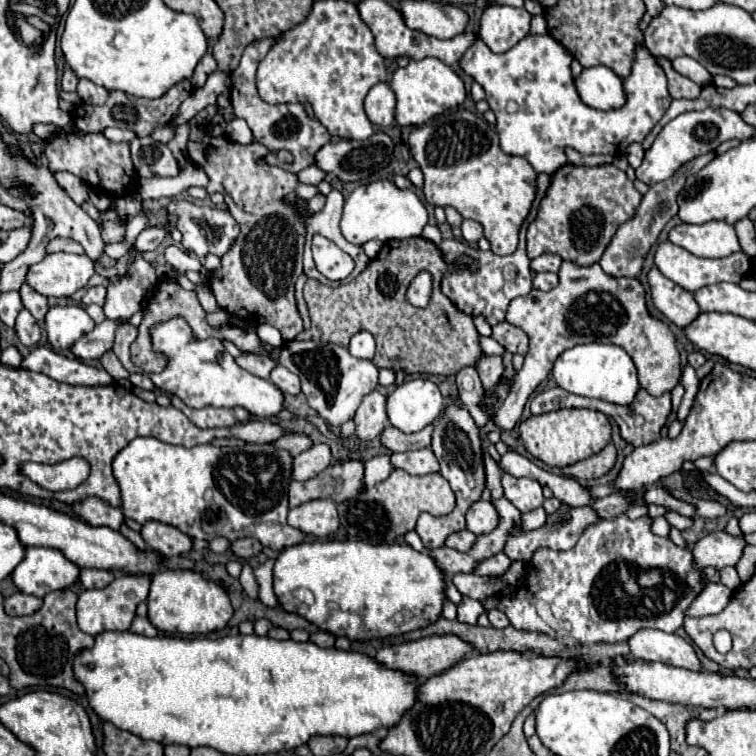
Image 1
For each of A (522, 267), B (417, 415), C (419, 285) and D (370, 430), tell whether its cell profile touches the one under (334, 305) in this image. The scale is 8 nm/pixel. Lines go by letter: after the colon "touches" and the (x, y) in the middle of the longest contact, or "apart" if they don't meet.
A: touches (443, 292)
B: touches (418, 375)
C: touches (411, 282)
D: apart

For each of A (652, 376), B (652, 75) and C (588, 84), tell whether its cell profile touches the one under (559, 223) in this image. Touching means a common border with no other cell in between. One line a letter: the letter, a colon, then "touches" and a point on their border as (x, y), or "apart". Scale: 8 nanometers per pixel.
A: touches (580, 264)
B: touches (558, 169)
C: apart

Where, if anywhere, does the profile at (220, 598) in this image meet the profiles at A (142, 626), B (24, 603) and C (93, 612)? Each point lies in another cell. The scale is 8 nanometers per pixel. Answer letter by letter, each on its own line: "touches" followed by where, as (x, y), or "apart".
A: touches (154, 624)
B: apart
C: touches (149, 588)

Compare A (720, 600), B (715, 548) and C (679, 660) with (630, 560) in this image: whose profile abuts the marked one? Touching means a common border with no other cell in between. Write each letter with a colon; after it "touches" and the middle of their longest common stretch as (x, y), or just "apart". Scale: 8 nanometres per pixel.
A: touches (695, 598)
B: touches (694, 560)
C: touches (650, 628)

